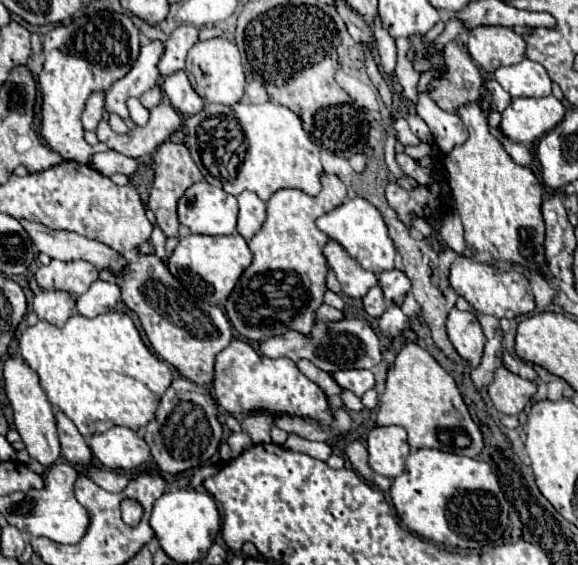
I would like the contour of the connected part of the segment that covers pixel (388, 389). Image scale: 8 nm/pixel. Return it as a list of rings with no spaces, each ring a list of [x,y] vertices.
[[[407,343],[397,353],[393,367],[387,371],[385,393],[379,399],[375,425],[405,427],[411,449],[429,447],[429,449],[447,451],[455,455],[469,455],[469,457],[477,457],[483,449],[481,431],[473,423],[455,381],[417,343]]]

